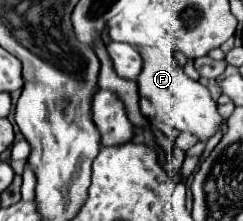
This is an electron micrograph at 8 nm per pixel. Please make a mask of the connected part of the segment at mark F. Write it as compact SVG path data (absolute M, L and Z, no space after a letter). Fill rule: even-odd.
M136 45L136 51L144 61L140 75L136 77L138 93L140 97L150 99L154 105L162 105L164 121L168 125L172 125L178 131L188 131L196 135L200 141L208 141L216 131L222 129L224 119L216 111L216 103L210 97L210 91L200 81L192 81L178 65L174 55L164 55L156 47L144 47L144 45Z

